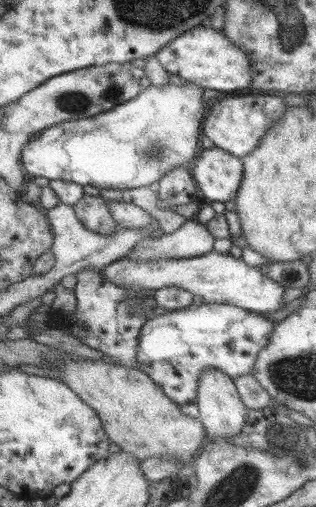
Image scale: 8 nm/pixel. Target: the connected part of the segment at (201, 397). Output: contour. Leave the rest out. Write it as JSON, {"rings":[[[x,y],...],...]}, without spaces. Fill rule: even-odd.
{"rings":[[[207,369],[199,375],[195,404],[199,409],[197,418],[202,423],[206,442],[223,442],[223,439],[227,439],[227,437],[239,435],[241,429],[245,427],[248,409],[241,403],[234,381],[231,381],[227,375],[223,375],[221,371]]]}

